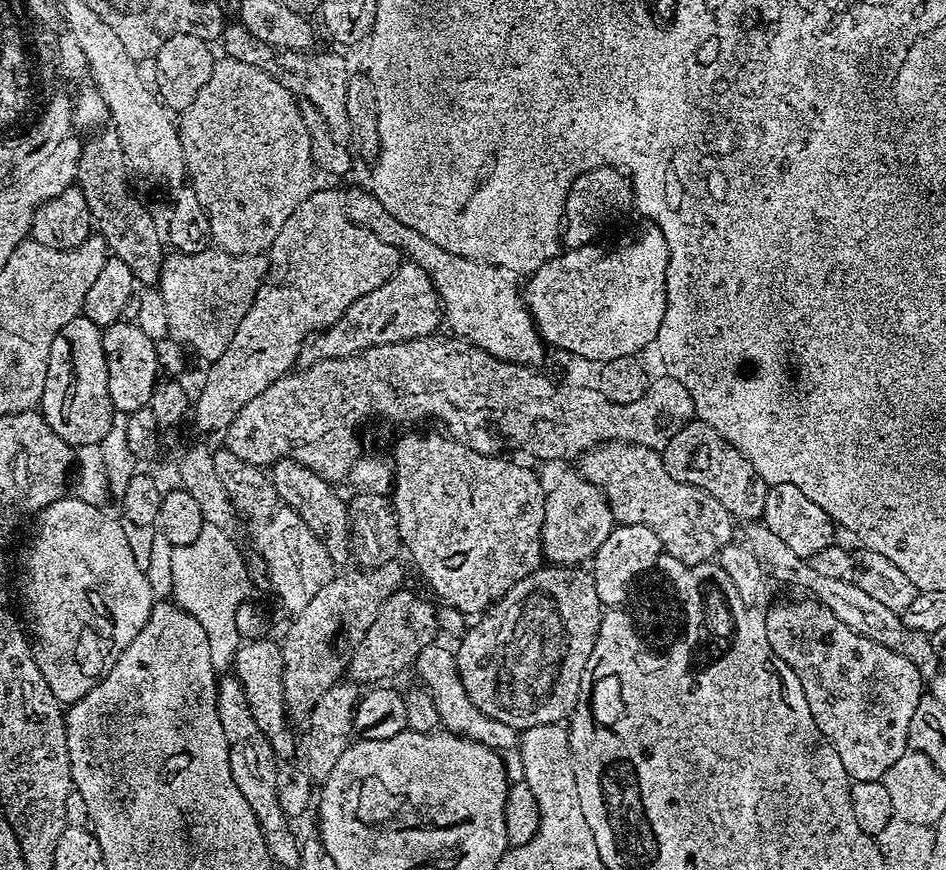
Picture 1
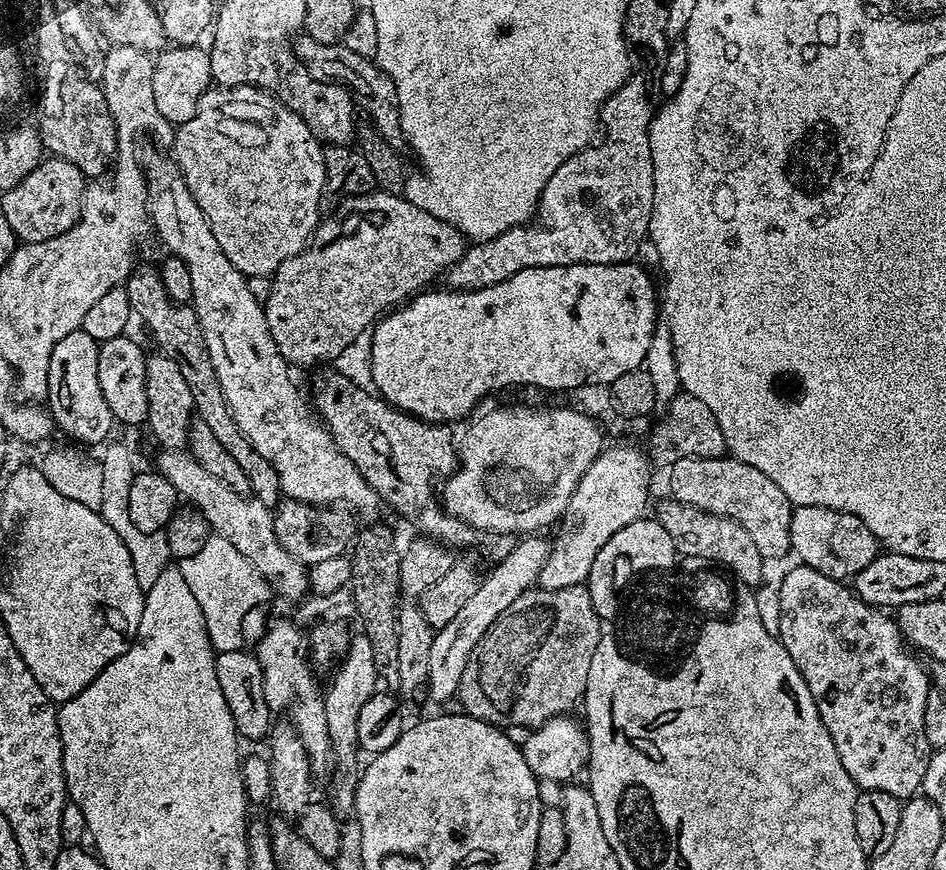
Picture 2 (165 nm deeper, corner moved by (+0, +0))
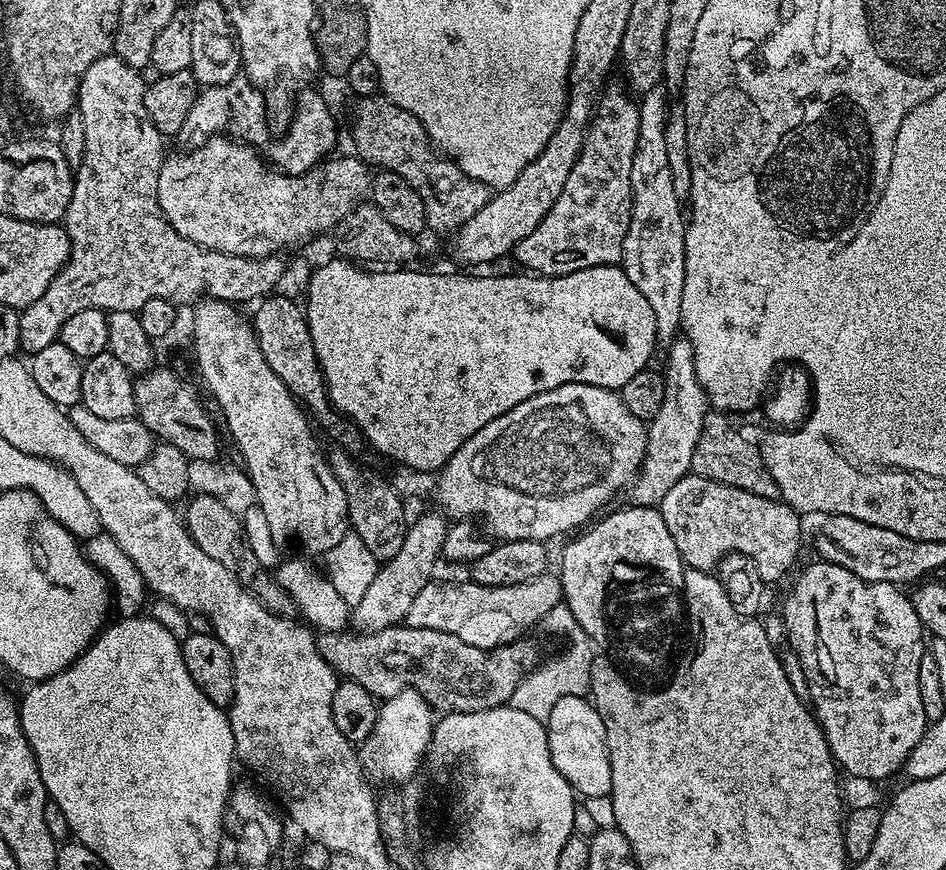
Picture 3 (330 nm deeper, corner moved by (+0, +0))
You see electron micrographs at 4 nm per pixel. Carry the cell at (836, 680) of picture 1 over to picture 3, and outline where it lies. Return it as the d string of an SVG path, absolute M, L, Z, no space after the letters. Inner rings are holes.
M817 559L815 563L809 568L801 570L800 577L793 582L792 589L788 592L788 601L785 602L784 609L782 609L786 640L795 649L807 672L810 707L816 720L820 723L820 729L824 731L824 736L828 740L832 759L843 771L845 768L850 775L857 776L860 780L884 780L887 776L894 775L896 771L899 773L903 769L908 755L916 749L918 742L924 737L925 728L930 723L922 710L922 690L918 690L918 670L922 666L922 658L926 654L924 624L915 613L911 599L907 595L904 597L900 593L903 591L897 585L886 582L866 582L862 578L858 578L858 574L837 564L831 564L829 560Z

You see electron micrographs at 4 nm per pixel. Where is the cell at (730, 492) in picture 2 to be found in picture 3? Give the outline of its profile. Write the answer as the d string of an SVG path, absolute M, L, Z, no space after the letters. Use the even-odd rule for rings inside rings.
M689 474L666 490L658 507L662 522L666 522L666 530L670 530L685 565L697 572L712 572L727 552L741 552L752 559L754 566L758 566L758 574L762 574L765 585L772 586L775 580L782 579L791 570L800 552L801 513L795 512L779 498L762 498L758 494L750 494L750 490L738 490L710 478Z

